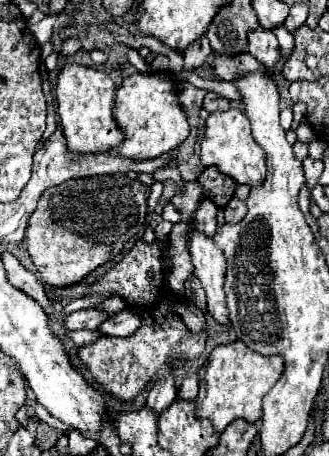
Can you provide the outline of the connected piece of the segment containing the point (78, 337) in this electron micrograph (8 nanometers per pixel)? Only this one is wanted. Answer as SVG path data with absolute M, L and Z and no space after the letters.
M81 330L81 332L69 332L69 336L73 338L73 342L77 346L83 346L83 344L91 344L99 338L99 332L89 332L89 330Z

